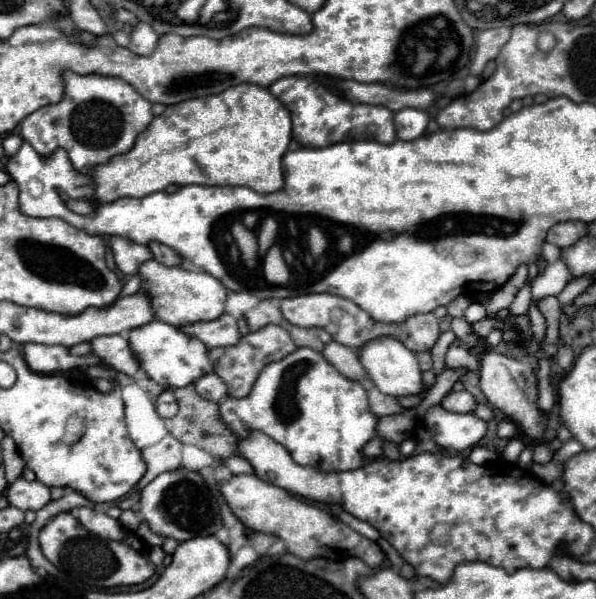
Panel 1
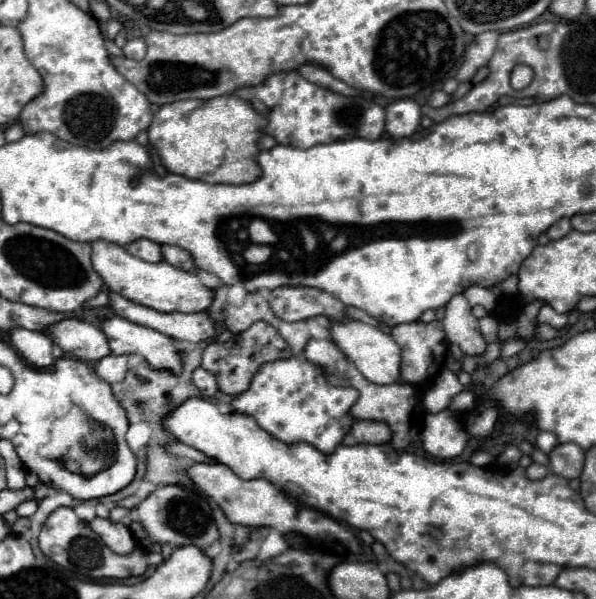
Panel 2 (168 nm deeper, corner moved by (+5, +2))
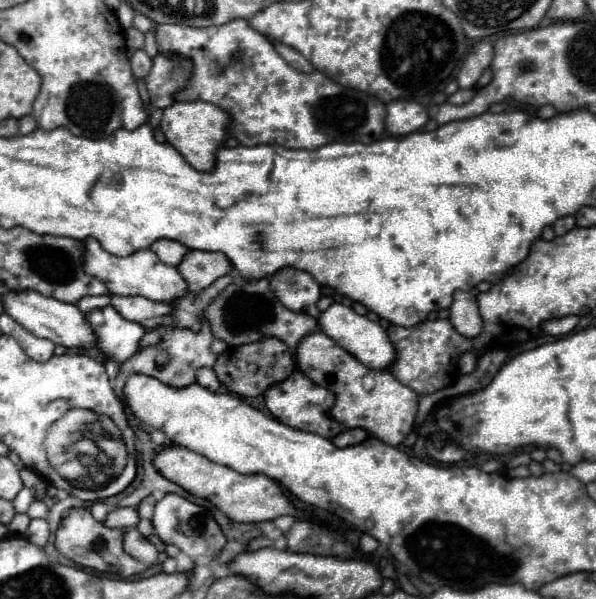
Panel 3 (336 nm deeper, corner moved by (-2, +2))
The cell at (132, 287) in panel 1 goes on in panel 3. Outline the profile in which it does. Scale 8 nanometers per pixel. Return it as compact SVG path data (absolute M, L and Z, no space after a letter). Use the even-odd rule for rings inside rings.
M100 295L100 297L82 297L76 307L82 311L82 313L88 313L92 309L100 309L100 307L106 307L110 303L110 295Z

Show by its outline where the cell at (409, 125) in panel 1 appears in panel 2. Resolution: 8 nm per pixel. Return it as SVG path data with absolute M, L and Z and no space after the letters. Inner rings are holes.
M399 99L387 107L385 131L393 139L411 137L421 123L421 107L413 99Z

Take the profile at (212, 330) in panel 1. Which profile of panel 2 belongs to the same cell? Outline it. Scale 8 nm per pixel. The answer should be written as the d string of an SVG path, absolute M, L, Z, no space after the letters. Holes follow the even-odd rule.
M111 293L111 311L137 325L157 329L179 341L201 343L215 337L215 323L207 313L159 313L155 309L137 305L119 293Z

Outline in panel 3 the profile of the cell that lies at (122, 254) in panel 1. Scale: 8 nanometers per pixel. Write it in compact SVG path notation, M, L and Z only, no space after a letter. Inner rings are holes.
M160 239L156 243L150 245L150 249L160 257L162 263L178 267L180 261L184 259L184 255L190 251L186 245L178 243L178 241L170 241L170 239Z

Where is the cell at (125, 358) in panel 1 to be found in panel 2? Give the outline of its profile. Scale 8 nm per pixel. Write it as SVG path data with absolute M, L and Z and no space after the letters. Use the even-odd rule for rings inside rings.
M69 317L49 329L53 343L57 343L67 355L81 361L99 361L111 355L109 341L101 327L91 321Z

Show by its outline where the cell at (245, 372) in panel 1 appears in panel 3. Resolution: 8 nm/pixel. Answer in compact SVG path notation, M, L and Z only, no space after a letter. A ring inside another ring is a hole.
M268 337L258 343L226 349L222 355L218 355L214 371L220 383L224 383L232 393L240 397L258 397L264 391L268 391L272 385L278 385L280 381L290 377L290 373L294 371L294 359L292 359L290 349L282 341Z

